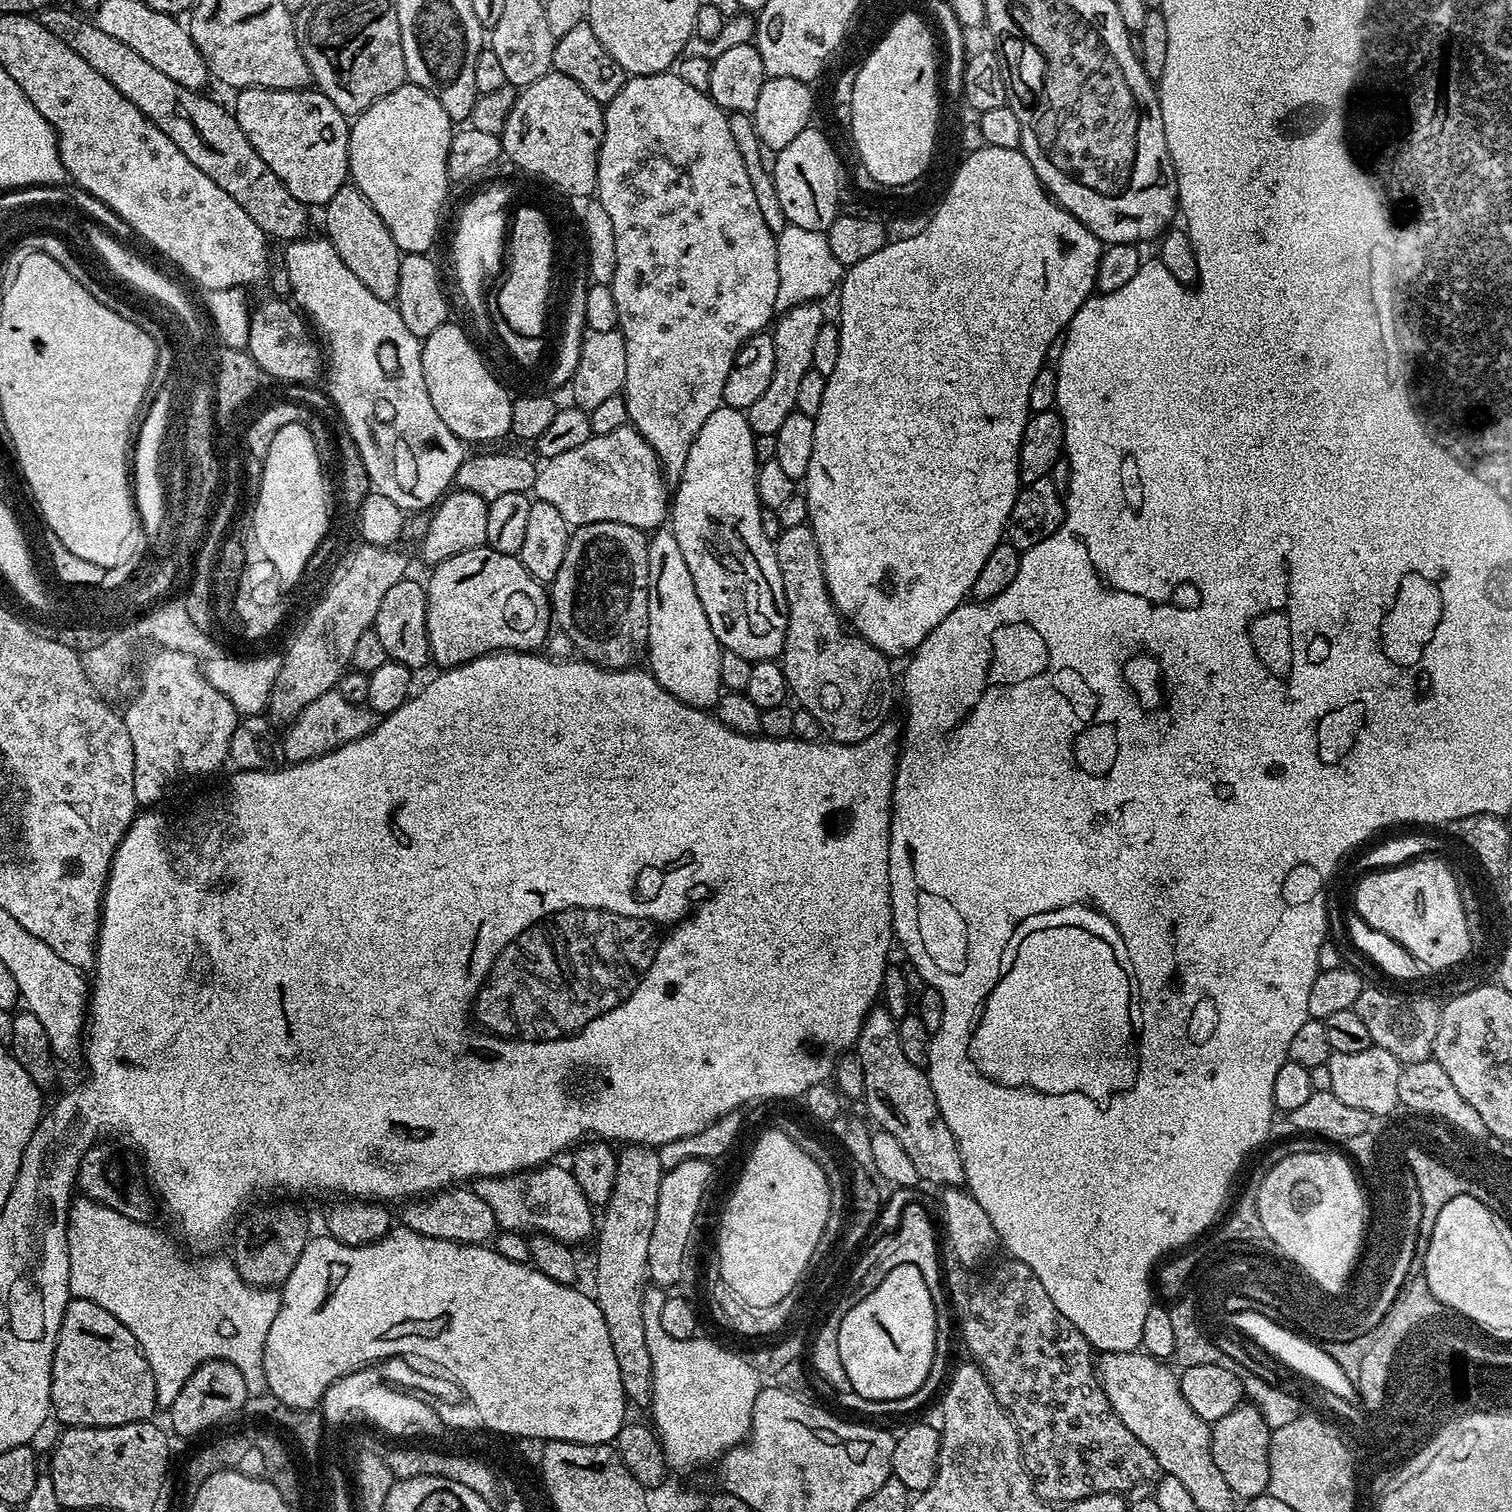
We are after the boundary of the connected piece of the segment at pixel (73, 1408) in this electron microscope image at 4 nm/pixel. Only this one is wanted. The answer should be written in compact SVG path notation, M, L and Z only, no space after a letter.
M72 1298L62 1316L58 1330L56 1349L53 1354L51 1411L61 1420L61 1425L70 1428L109 1428L148 1420L152 1411L157 1411L156 1379L146 1362L144 1351L138 1346L134 1334L126 1330L110 1310L102 1310L89 1300Z

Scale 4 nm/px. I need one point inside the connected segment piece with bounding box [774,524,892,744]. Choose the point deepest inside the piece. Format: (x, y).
(836, 675)

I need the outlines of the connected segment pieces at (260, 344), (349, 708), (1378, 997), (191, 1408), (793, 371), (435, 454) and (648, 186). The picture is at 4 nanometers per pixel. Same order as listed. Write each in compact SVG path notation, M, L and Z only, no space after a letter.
M264 300L251 309L246 350L258 362L265 377L286 380L289 385L311 385L312 379L322 372L322 348L305 317L289 304L284 300Z
M338 691L322 694L322 698L314 698L310 706L306 706L296 715L295 720L287 725L288 733L284 736L284 752L292 764L300 764L304 760L313 760L315 756L325 756L335 748L362 738L367 732L374 730L378 723L377 713L362 704L351 704L342 698Z
M1366 986L1362 994L1358 994L1355 1009L1358 1018L1362 1018L1366 1025L1373 1045L1390 1050L1401 1065L1407 1066L1429 1059L1434 1038L1438 1038L1441 1005L1431 995L1428 996L1419 996L1416 992L1387 992L1384 988Z
M208 1360L204 1364L199 1364L194 1374L190 1374L186 1386L178 1390L178 1398L174 1398L170 1409L173 1428L171 1431L176 1431L180 1436L196 1436L199 1432L214 1427L219 1420L234 1415L236 1411L239 1413L249 1395L246 1378L230 1362Z
M819 303L800 304L783 313L775 321L776 332L771 333L776 351L776 365L774 366L774 378L770 378L770 386L766 386L766 394L754 402L746 410L746 415L752 431L757 436L770 434L775 436L776 431L790 418L790 414L797 411L798 386L802 386L802 378L807 372L812 371L812 359L814 358L814 338L818 338L818 330L826 322L826 316L820 309Z
M310 239L291 241L285 247L288 249L284 252L284 264L288 267L288 284L296 295L295 303L302 309L326 349L326 392L336 406L339 419L344 419L348 427L347 435L362 454L373 489L390 498L390 502L403 508L405 513L420 512L428 507L431 509L453 487L456 471L466 458L466 451L450 426L438 418L434 402L430 402L426 378L422 374L421 337L406 330L406 322L402 322L395 306L389 301L374 298L374 294L358 282L350 266L338 258L338 250L334 250L329 240Z
M672 70L659 72L653 76L628 76L625 79L622 90L618 90L618 94L614 94L614 98L609 104L603 105L603 110L604 141L600 147L600 157L598 158L598 178L596 179L595 195L598 197L598 202L602 206L606 206L606 214L610 214L610 226L614 226L616 265L614 266L614 278L610 287L614 294L614 306L618 306L618 331L624 335L624 341L626 342L626 378L624 379L622 395L626 402L630 424L640 432L642 438L656 451L664 476L676 478L679 477L681 470L686 466L688 451L698 434L698 430L702 430L706 418L710 418L710 414L714 414L714 410L718 410L724 404L726 378L732 369L732 360L736 356L736 351L740 349L736 345L736 308L760 308L760 304L764 304L764 308L768 308L768 304L776 307L776 299L778 298L778 250L776 249L776 236L770 230L770 226L766 226L766 218L762 218L762 210L758 210L758 198L754 198L754 186L750 186L750 174L746 174L746 162L742 162L742 154L738 154L738 146L734 146L734 134L730 134L729 113L718 107L707 92L694 90L694 86L689 86L687 82L682 82L682 78L677 76L675 71Z

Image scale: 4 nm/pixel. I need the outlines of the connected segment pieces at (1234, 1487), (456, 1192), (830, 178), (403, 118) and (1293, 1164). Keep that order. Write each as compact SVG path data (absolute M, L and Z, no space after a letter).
M1251 1402L1241 1403L1240 1407L1226 1414L1226 1418L1215 1421L1211 1430L1214 1466L1222 1470L1222 1478L1226 1478L1226 1486L1230 1486L1232 1495L1237 1498L1265 1495L1270 1478L1268 1447L1272 1441L1272 1432L1256 1405Z
M453 1186L423 1198L412 1198L404 1206L400 1216L398 1212L399 1223L430 1238L453 1240L459 1244L484 1244L498 1232L494 1210L490 1210L490 1206L486 1206L486 1202L482 1202L482 1198L478 1198L478 1194L468 1186Z
M815 126L806 127L794 142L790 142L790 146L779 149L775 156L776 164L774 160L770 171L778 190L778 202L782 202L785 221L802 230L827 233L842 205L840 160L827 134L819 132Z
M405 82L398 90L378 98L359 116L351 121L348 133L348 175L368 205L386 222L386 230L394 238L404 254L424 254L436 240L436 231L440 228L440 211L444 208L444 199L450 196L448 175L448 151L452 145L454 122L442 110L442 102L434 98L418 85Z
M1293 1151L1262 1179L1265 1187L1263 1214L1268 1223L1268 1231L1323 1285L1336 1285L1337 1280L1343 1279L1348 1264L1360 1260L1366 1239L1366 1192L1360 1189L1360 1180L1356 1177L1355 1170L1348 1168L1349 1157L1330 1155Z

